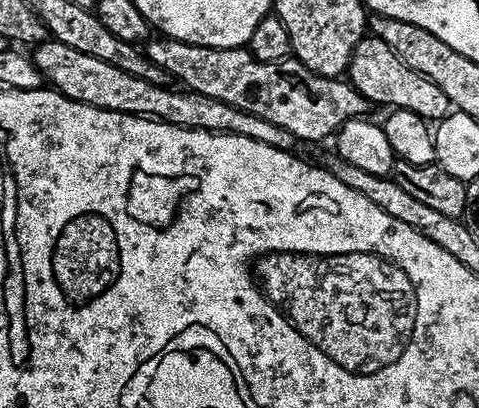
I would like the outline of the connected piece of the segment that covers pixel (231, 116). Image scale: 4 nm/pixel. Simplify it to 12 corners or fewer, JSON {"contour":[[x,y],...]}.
{"contour":[[53,39],[32,60],[85,105],[185,129],[240,135],[287,151],[268,119],[128,75]]}

